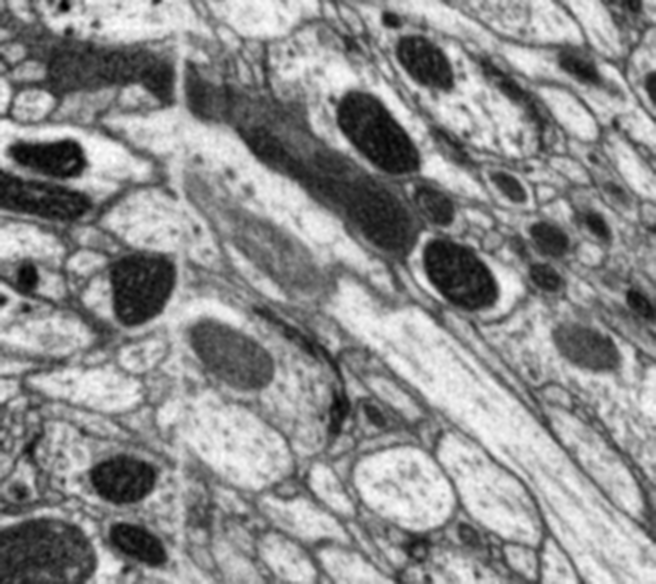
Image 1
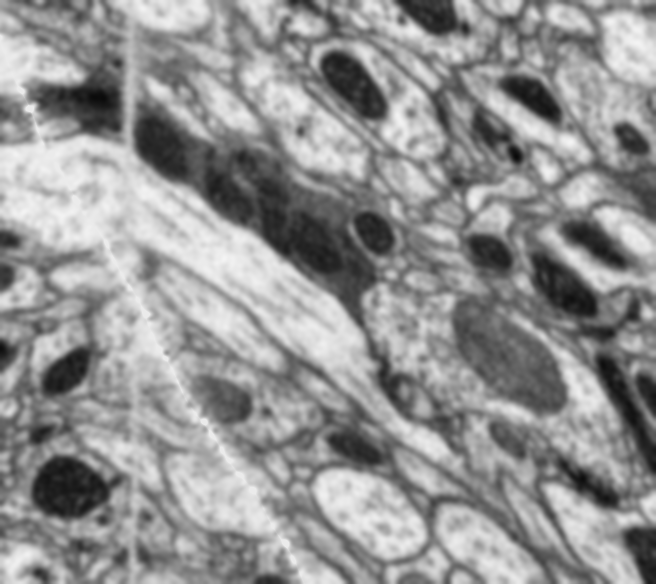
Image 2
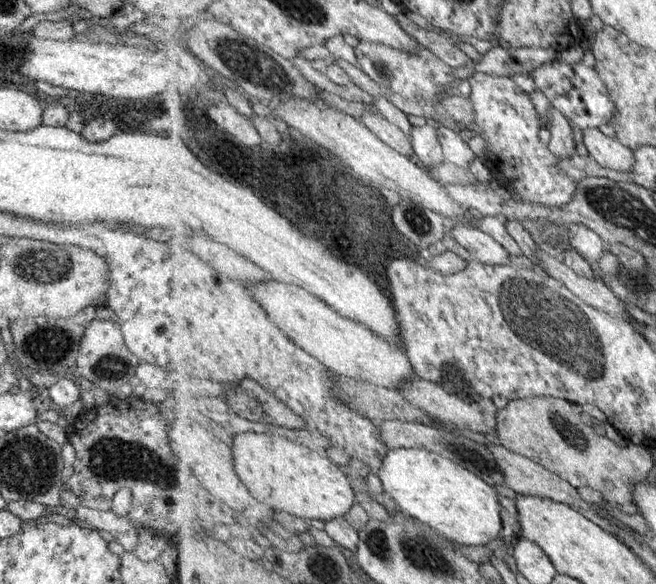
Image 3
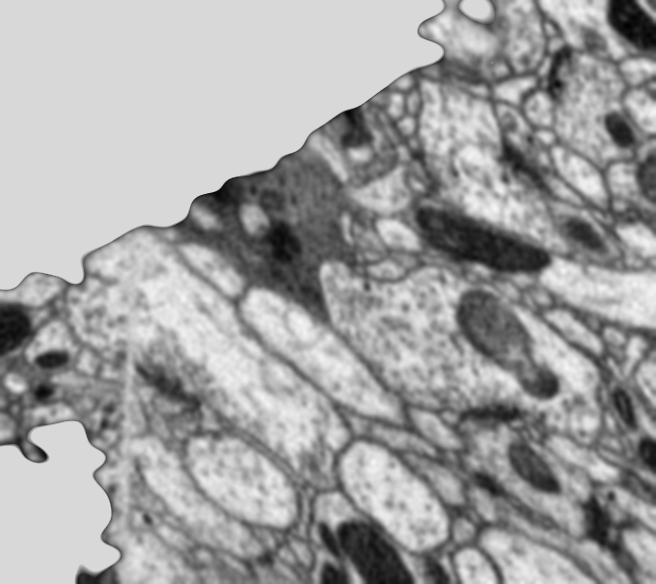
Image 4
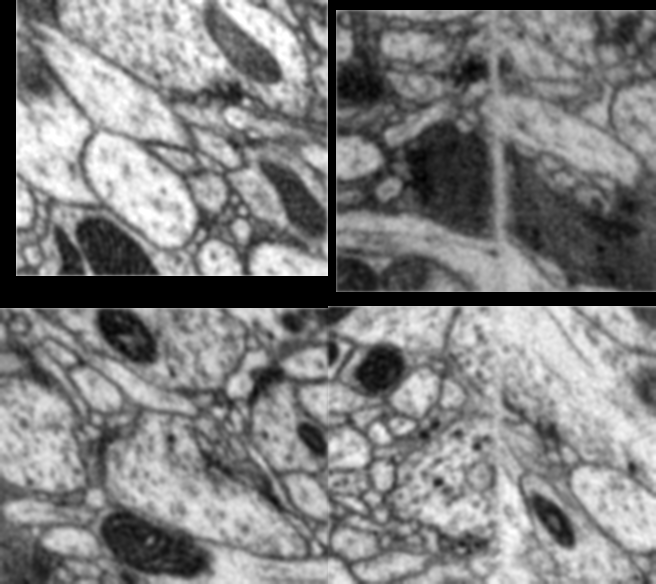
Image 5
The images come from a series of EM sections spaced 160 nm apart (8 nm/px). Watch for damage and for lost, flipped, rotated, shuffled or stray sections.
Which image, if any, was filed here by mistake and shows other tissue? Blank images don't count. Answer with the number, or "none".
none

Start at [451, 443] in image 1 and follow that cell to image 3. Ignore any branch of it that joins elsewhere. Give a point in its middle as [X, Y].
[579, 547]

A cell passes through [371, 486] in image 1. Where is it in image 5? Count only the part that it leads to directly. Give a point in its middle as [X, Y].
[133, 182]

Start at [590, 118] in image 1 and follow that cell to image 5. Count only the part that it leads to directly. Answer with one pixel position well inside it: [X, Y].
[307, 494]

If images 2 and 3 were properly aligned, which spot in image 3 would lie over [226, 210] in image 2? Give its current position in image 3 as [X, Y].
[274, 201]

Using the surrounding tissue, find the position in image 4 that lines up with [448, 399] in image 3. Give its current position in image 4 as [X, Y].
[393, 406]

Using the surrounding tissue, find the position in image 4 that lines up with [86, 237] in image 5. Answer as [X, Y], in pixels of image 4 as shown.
[347, 535]

